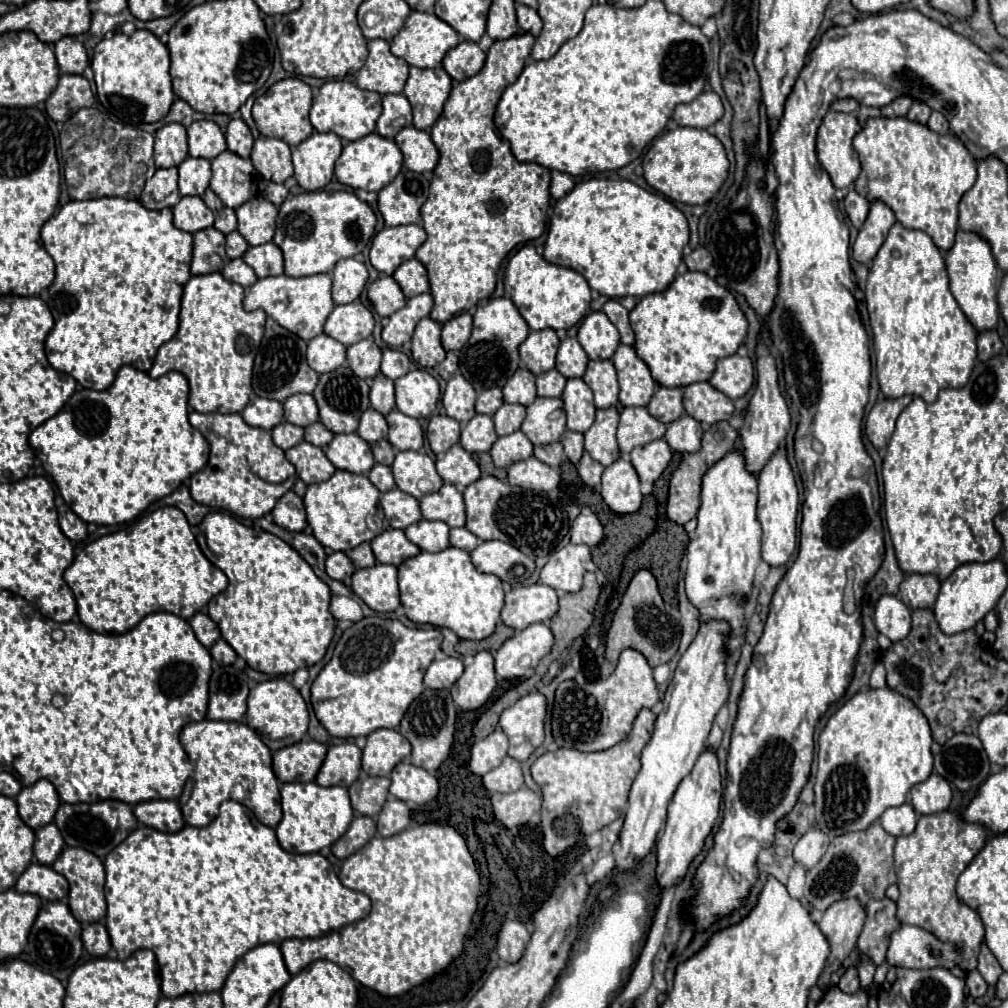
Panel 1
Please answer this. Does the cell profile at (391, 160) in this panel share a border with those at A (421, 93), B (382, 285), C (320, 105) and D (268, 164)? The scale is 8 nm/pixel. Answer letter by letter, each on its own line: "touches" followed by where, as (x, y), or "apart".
A: apart
B: apart
C: touches (359, 137)
D: apart

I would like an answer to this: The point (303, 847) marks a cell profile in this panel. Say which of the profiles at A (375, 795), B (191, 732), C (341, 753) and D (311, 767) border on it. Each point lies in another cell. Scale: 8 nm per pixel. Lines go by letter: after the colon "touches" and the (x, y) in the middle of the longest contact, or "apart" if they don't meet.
A: touches (350, 802)
B: touches (280, 806)
C: touches (331, 785)
D: touches (298, 781)

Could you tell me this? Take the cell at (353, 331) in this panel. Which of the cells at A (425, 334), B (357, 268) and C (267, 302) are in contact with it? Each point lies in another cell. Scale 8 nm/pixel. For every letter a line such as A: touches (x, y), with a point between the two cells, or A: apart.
A: apart
B: touches (346, 303)
C: touches (327, 317)

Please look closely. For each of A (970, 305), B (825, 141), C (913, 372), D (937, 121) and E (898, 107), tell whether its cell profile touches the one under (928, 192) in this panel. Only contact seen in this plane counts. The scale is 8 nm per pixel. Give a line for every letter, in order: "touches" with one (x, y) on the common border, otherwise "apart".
A: touches (954, 241)
B: touches (857, 154)
C: touches (924, 233)
D: touches (935, 131)
E: touches (892, 117)

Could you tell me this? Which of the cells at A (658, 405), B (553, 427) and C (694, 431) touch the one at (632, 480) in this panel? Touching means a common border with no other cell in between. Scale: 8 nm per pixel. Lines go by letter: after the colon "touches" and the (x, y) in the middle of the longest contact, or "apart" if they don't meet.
A: apart
B: apart
C: apart

